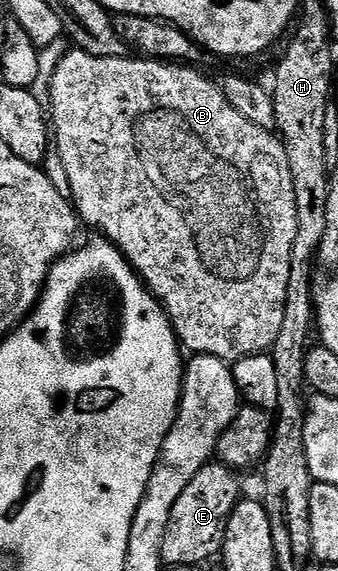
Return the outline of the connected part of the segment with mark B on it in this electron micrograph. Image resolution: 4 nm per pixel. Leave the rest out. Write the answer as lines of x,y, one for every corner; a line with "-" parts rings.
72,48
65,54
64,59
58,64
54,72
54,80
50,88
52,104
50,107
50,126
54,131
54,150
59,154
62,164
66,164
66,176
70,176
70,188
72,189
71,201
74,209
83,225
97,226
99,233
114,243
124,253
128,262
136,269
137,274
143,280
148,291
160,301
164,311
168,314
172,326
176,329
176,336
180,339
181,347
193,355
209,354
215,358
223,358
225,362
234,364
240,358
249,358
252,354
263,354
271,351
274,340
278,340
278,328
282,328
282,312
286,308
286,284
290,284
290,252
294,248
294,236
298,232
298,208
294,200
294,180
290,180
290,164
286,164
286,152
279,137
271,130
263,130
257,124
246,120
245,116
239,114
230,106
226,96
215,81
203,78
193,67
188,64
169,64
159,60
149,60
143,56
125,56
122,58
96,58
88,55
84,50

